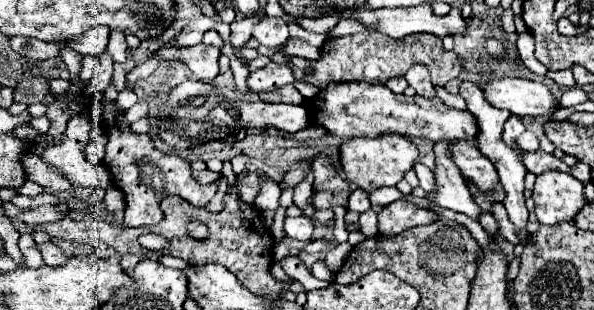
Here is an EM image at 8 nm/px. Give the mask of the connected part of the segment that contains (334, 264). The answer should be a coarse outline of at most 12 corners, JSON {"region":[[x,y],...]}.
{"region":[[338,244],[326,254],[324,262],[332,274],[340,270],[352,246]]}

